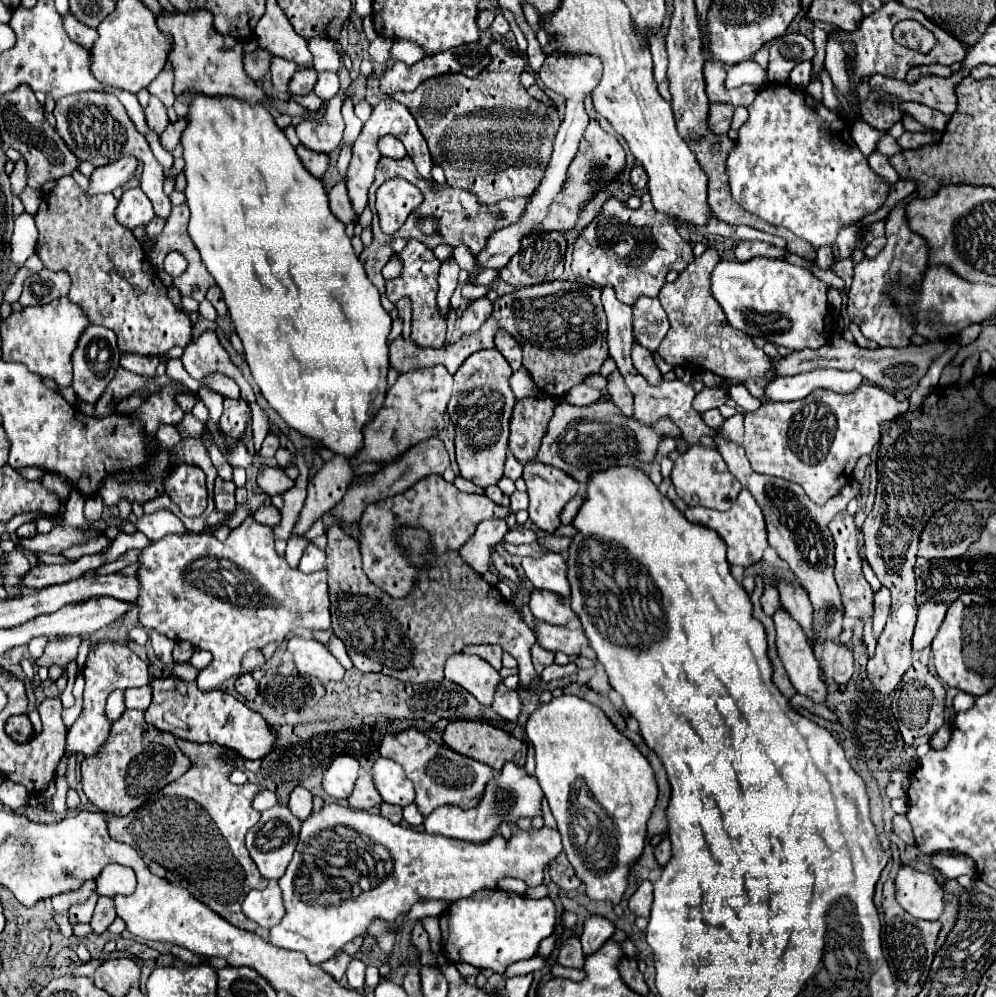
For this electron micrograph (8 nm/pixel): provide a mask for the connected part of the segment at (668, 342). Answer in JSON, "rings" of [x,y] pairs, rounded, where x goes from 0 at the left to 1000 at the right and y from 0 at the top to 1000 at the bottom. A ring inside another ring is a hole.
{"rings":[[[711,248],[703,258],[695,262],[695,266],[691,266],[681,276],[677,284],[669,284],[665,288],[661,300],[673,318],[673,332],[667,338],[667,346],[661,348],[661,354],[675,368],[685,366],[685,358],[695,358],[695,364],[699,364],[701,368],[713,370],[723,378],[747,384],[751,392],[767,404],[767,388],[777,380],[775,360],[757,346],[757,338],[745,334],[743,330],[737,330],[729,322],[725,308],[717,302],[713,294],[713,274],[717,272],[717,266],[721,266],[721,262],[721,252],[717,248]]]}

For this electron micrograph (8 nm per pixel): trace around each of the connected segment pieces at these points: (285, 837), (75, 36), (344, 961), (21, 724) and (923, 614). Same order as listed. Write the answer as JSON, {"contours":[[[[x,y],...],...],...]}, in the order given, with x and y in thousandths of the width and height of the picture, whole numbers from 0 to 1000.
{"contours":[[[[277,807],[269,813],[263,813],[261,823],[247,838],[247,852],[251,854],[251,860],[255,862],[257,870],[263,876],[263,880],[281,882],[285,878],[289,866],[293,864],[295,852],[297,852],[301,827],[303,827],[303,823],[297,817],[293,817],[293,813],[289,809]]],[[[70,11],[64,15],[64,29],[66,29],[68,37],[70,37],[74,43],[84,45],[84,47],[90,47],[90,45],[94,43],[94,39],[98,37],[96,29],[82,25]]],[[[341,954],[337,960],[333,960],[331,964],[325,964],[321,970],[325,974],[329,974],[337,984],[343,984],[343,980],[345,980],[345,976],[349,972],[349,966],[351,966],[351,960]]],[[[14,717],[6,723],[6,735],[12,743],[16,745],[28,745],[32,743],[34,739],[34,731],[32,731],[32,725],[28,721],[28,717]]],[[[928,605],[922,615],[922,625],[918,631],[916,641],[916,655],[924,655],[930,649],[934,649],[938,637],[942,635],[942,629],[946,627],[950,617],[950,607],[946,605]]]]}

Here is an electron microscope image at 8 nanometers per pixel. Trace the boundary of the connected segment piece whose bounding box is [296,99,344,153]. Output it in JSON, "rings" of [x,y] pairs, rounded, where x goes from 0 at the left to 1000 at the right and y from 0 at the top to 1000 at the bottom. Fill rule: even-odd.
{"rings":[[[331,99],[329,101],[329,111],[327,111],[327,121],[301,121],[297,125],[297,133],[303,141],[305,147],[321,153],[331,153],[335,151],[345,133],[345,119],[341,115],[341,99]]]}

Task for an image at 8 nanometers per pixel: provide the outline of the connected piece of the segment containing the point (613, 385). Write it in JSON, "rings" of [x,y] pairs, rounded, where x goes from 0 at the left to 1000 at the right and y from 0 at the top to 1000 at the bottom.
{"rings":[[[616,372],[614,376],[608,378],[610,380],[610,402],[616,402],[616,406],[620,406],[620,410],[629,416],[629,418],[635,418],[635,394],[633,390],[629,388],[627,384],[627,378]]]}

